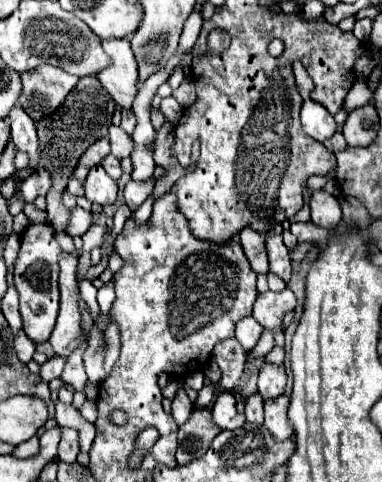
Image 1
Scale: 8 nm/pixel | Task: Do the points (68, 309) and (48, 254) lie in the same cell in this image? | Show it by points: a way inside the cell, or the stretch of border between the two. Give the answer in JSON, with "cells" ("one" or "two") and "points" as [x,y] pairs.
{"cells":"two","points":[[48,341],[58,317],[60,299],[58,288],[59,259],[64,252]]}

